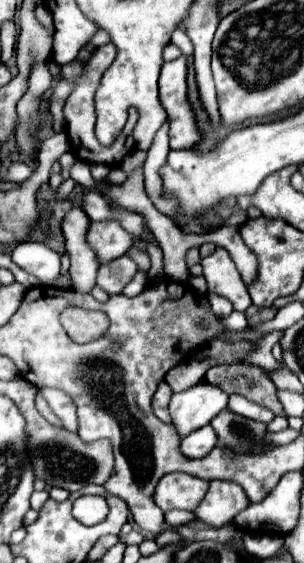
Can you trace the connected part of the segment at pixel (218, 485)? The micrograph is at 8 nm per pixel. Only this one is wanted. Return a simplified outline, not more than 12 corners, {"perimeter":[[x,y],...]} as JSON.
{"perimeter":[[212,480],[194,508],[200,522],[220,528],[248,506],[232,480]]}

